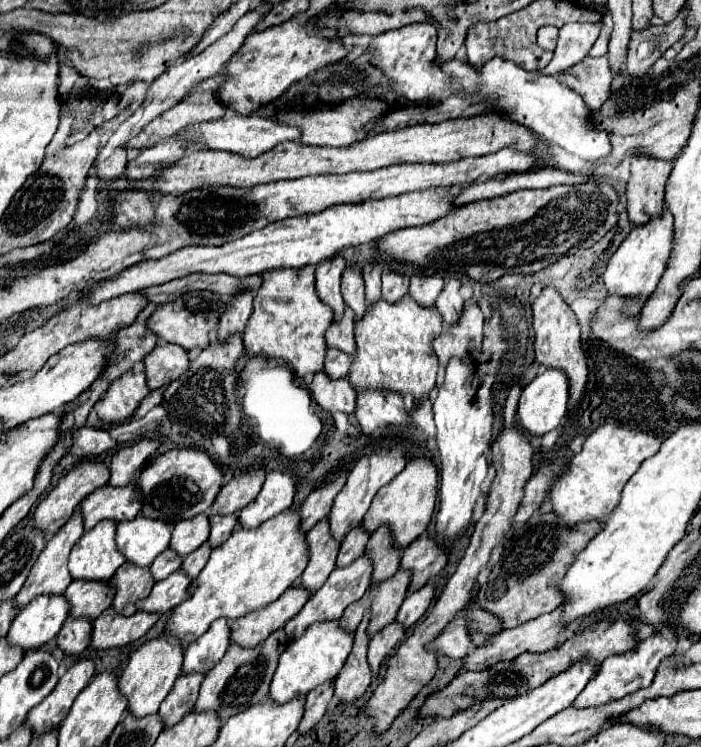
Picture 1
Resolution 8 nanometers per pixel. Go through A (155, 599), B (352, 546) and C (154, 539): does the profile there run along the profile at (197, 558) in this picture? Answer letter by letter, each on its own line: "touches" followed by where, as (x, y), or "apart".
A: touches (185, 573)
B: apart
C: apart

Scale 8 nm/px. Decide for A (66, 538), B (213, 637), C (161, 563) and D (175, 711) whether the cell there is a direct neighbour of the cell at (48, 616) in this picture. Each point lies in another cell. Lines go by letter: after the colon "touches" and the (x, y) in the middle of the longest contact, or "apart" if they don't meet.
A: touches (37, 597)
B: apart
C: apart
D: apart

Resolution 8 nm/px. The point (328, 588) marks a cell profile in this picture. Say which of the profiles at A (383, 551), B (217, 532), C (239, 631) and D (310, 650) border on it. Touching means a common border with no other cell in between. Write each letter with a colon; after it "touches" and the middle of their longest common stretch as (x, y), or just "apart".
A: touches (370, 567)
B: apart
C: touches (298, 612)
D: touches (313, 624)

